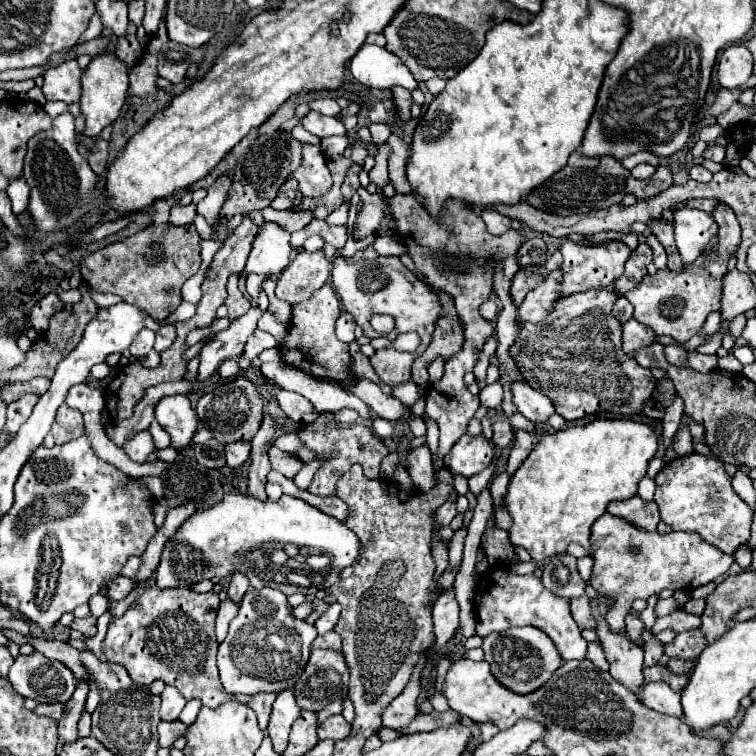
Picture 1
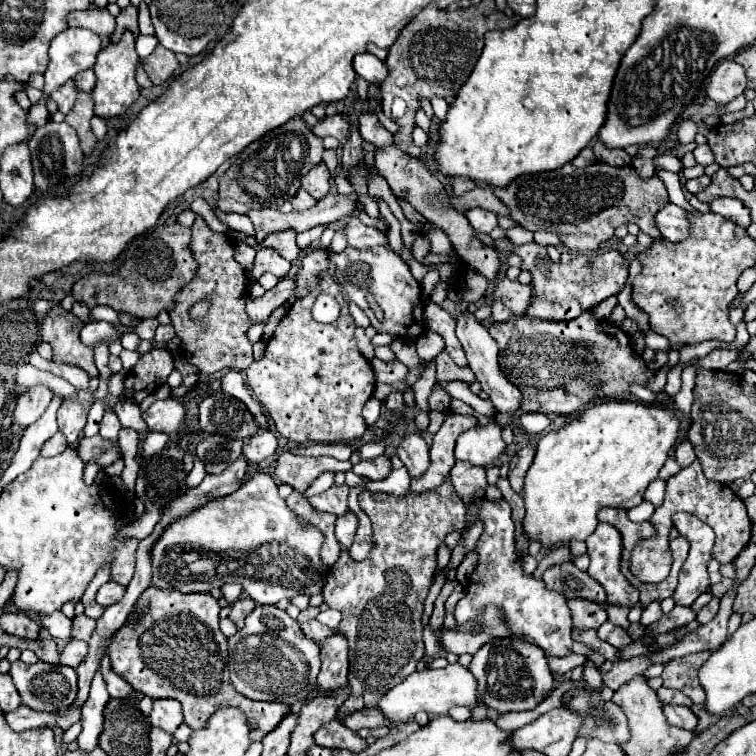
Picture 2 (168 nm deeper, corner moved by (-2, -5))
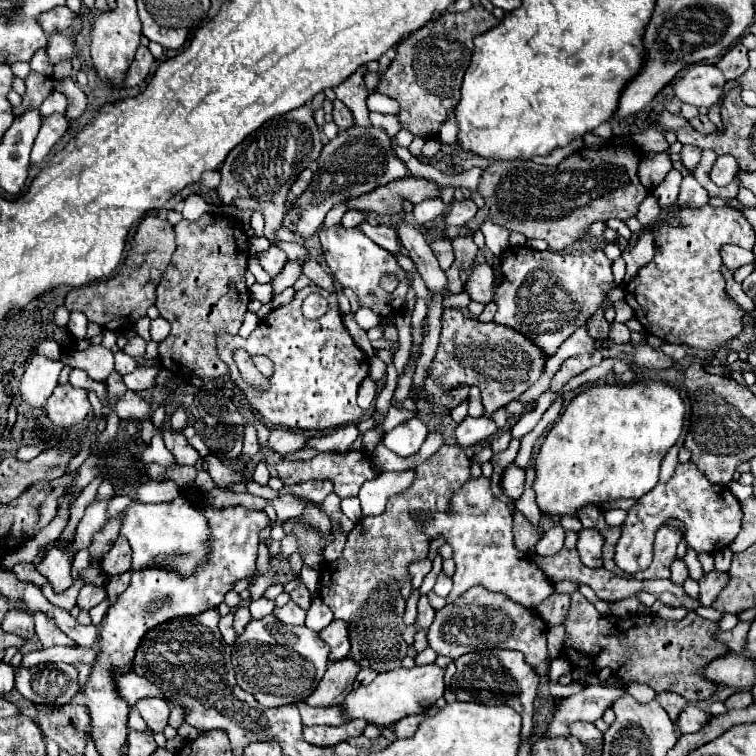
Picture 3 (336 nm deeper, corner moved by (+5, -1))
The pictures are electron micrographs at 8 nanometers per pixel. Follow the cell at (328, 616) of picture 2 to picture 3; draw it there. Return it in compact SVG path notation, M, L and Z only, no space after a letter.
M315 598L311 608L307 610L307 622L305 622L305 626L315 630L315 632L319 632L325 626L329 626L331 622L333 622L333 612L329 610L327 604L321 602L321 598Z

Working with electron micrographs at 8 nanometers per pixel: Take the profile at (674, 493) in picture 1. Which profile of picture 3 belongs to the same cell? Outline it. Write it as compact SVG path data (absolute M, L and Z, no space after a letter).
M693 462L677 464L675 474L669 482L657 484L649 494L645 494L631 510L623 524L623 534L615 548L615 564L627 574L639 574L647 570L653 562L655 534L667 518L677 518L687 526L687 544L697 554L713 554L727 548L741 528L743 510L739 500L731 494L727 486L709 482Z

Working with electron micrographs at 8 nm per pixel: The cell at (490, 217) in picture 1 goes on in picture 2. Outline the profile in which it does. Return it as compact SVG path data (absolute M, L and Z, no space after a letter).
M476 208L476 210L464 212L464 216L468 218L468 222L472 222L472 228L474 228L476 232L482 232L482 234L488 234L490 230L494 230L494 228L498 226L496 214L492 214L490 210Z

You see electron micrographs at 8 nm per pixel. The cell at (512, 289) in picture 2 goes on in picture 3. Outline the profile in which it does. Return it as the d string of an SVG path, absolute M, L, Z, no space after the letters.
M477 264L471 268L469 280L465 284L471 300L481 302L481 304L489 304L495 300L495 274L493 268L487 264Z

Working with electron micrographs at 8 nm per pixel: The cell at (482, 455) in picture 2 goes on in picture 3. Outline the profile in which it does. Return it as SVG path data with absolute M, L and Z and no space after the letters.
M467 416L455 430L455 442L461 448L471 448L479 442L485 442L487 438L497 434L497 424L489 416Z

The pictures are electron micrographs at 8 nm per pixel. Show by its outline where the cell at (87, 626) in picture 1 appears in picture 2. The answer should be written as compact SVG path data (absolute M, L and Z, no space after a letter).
M86 614L76 616L76 618L74 618L74 638L88 640L90 634L94 632L94 626L96 626L96 622L94 622L92 618L88 618Z

